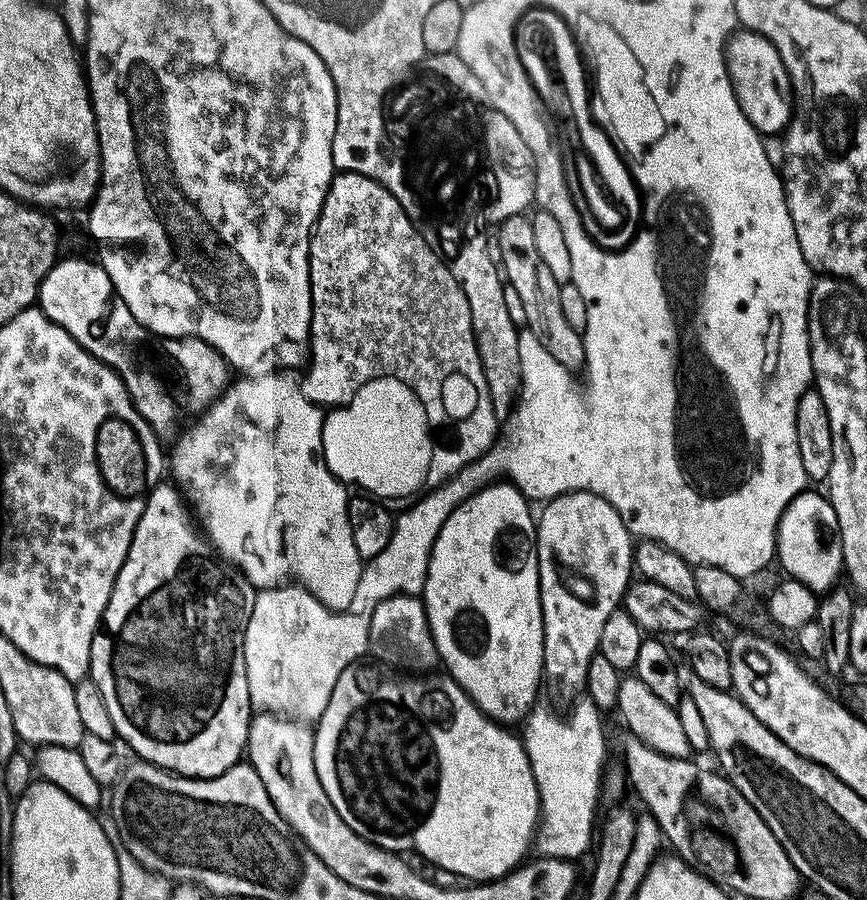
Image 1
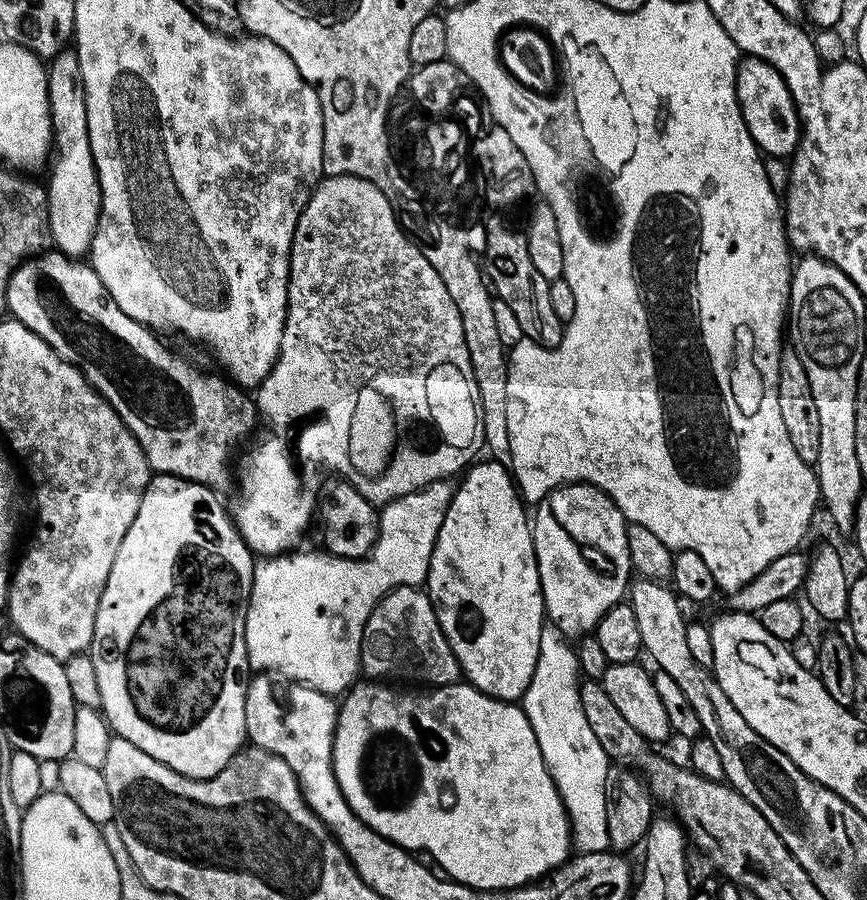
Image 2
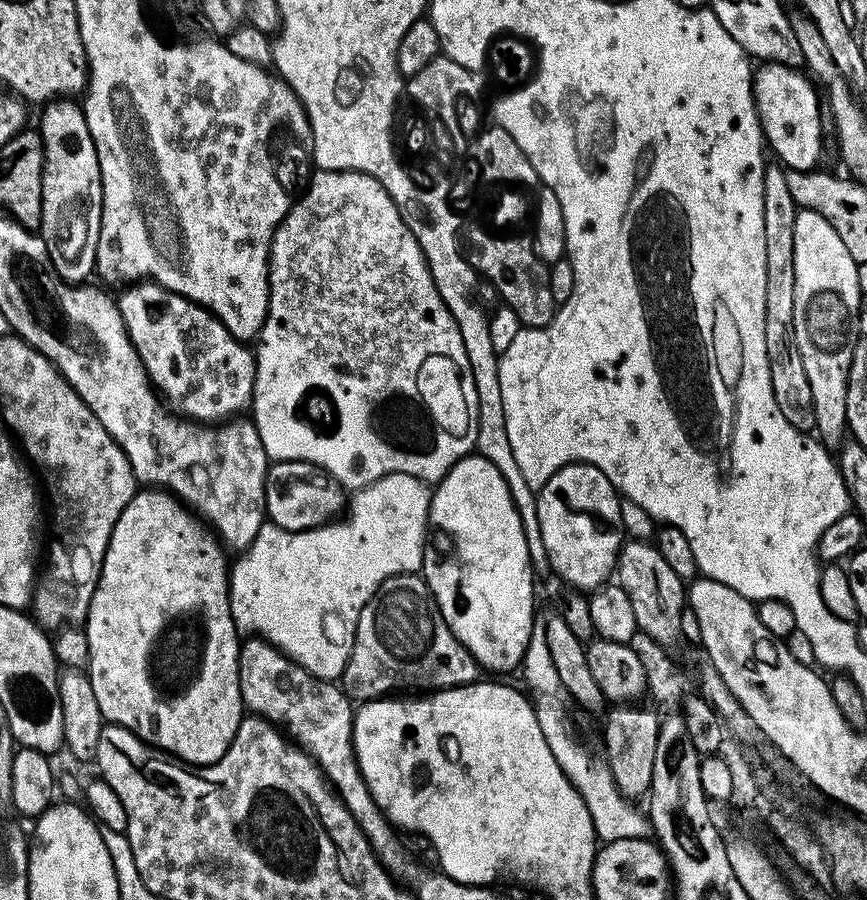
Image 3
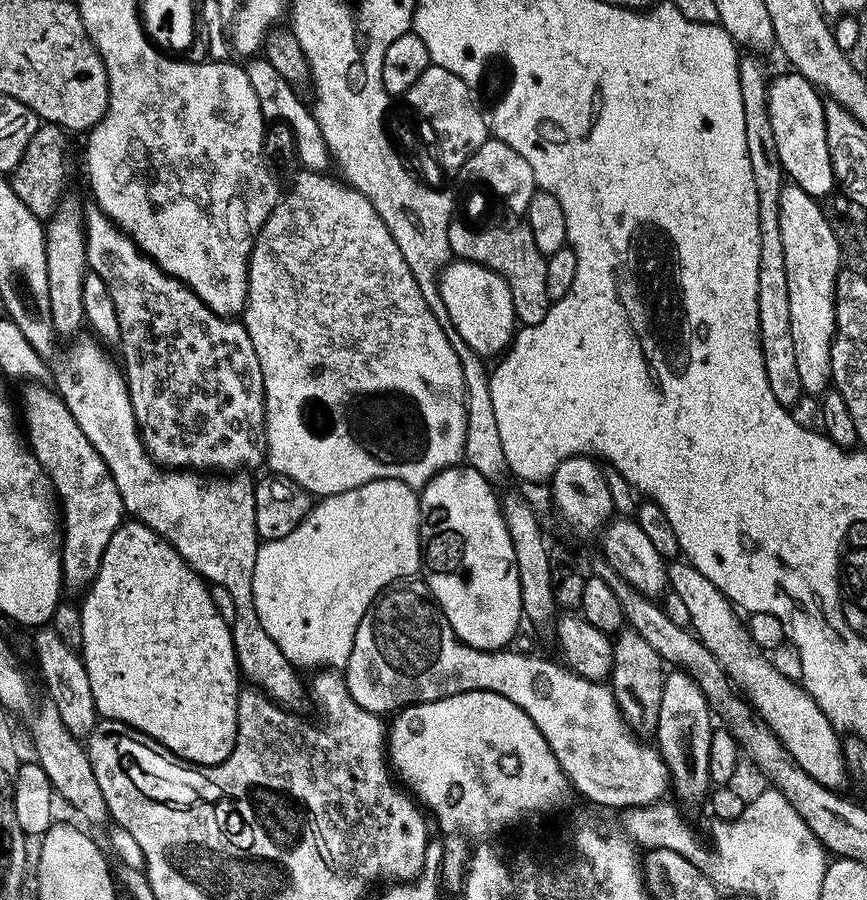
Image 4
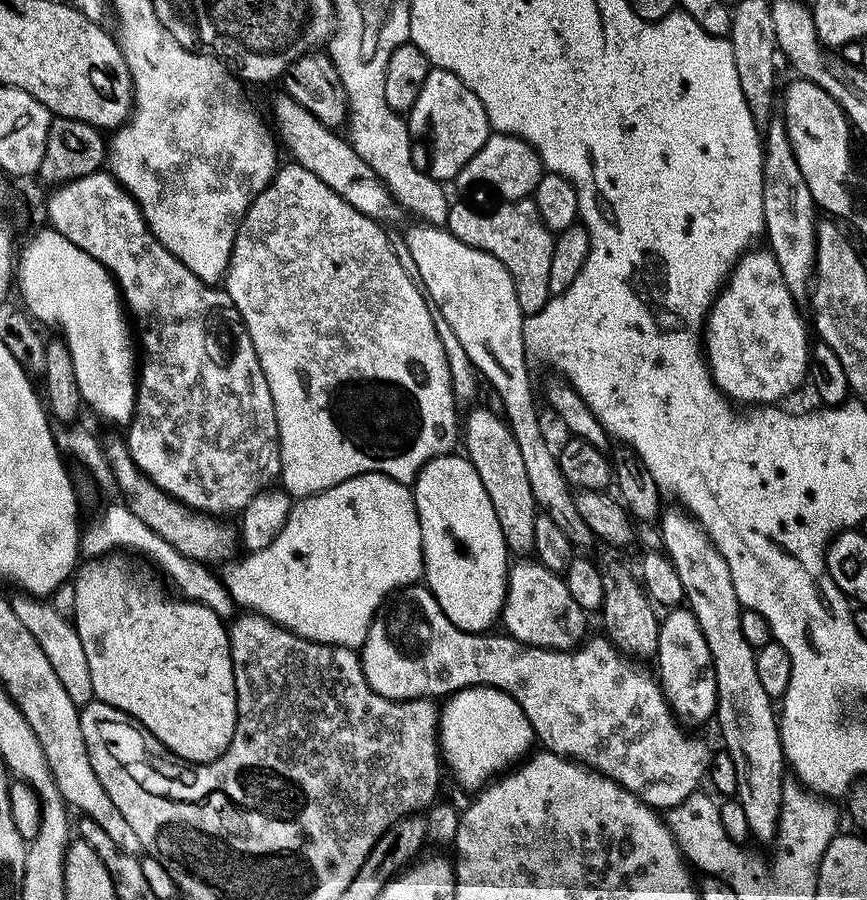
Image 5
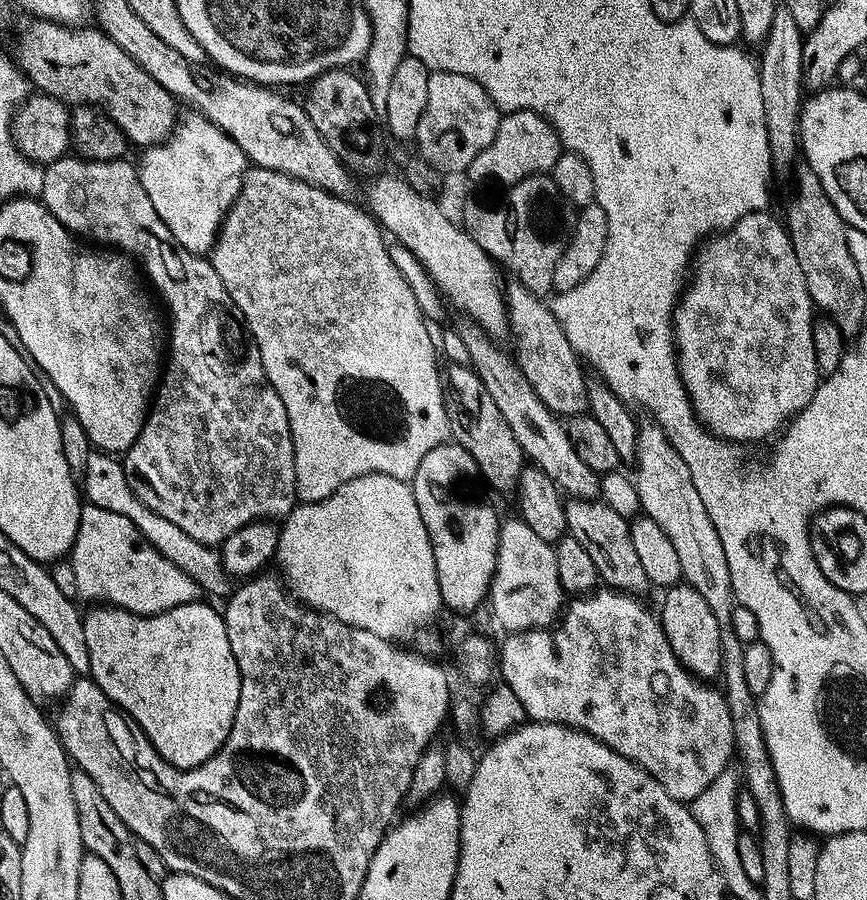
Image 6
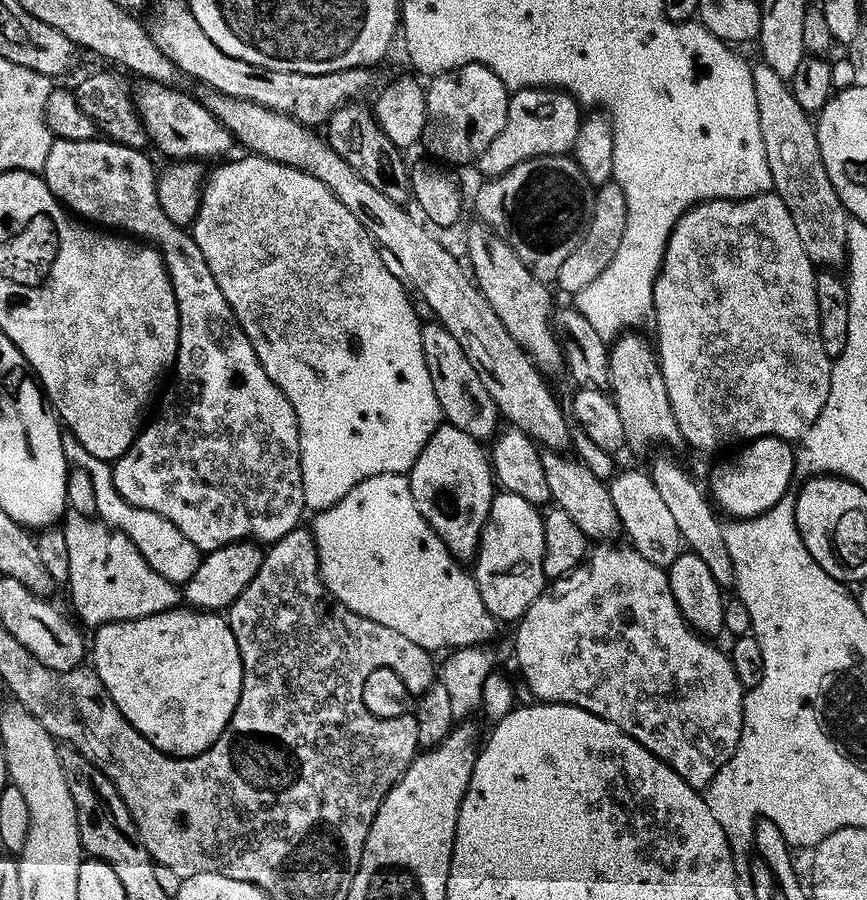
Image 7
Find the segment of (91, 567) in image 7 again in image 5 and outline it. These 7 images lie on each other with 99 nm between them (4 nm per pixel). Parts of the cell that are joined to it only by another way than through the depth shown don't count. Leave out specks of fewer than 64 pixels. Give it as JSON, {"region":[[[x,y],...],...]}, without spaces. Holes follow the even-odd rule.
{"region":[[[122,502],[106,507],[100,514],[98,520],[85,525],[81,533],[81,555],[86,558],[99,558],[115,552],[127,552],[132,550],[146,556],[154,562],[162,571],[164,576],[177,588],[179,595],[186,600],[193,600],[195,604],[206,606],[218,614],[218,618],[225,622],[231,621],[234,616],[234,601],[228,588],[224,585],[223,579],[216,576],[209,565],[203,564],[200,560],[191,560],[174,550],[170,542],[166,542],[160,535],[155,534],[142,518],[138,518],[128,506]]]}

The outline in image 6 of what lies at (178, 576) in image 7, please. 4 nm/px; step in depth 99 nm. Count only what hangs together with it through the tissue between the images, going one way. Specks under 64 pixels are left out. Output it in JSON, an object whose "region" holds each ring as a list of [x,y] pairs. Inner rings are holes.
{"region":[[[99,450],[90,452],[82,481],[82,494],[89,504],[130,518],[134,526],[148,540],[150,546],[164,555],[167,560],[174,562],[174,566],[178,566],[178,570],[190,574],[190,578],[194,578],[205,593],[218,591],[220,583],[226,580],[226,573],[223,566],[220,565],[219,551],[215,547],[190,538],[190,534],[186,534],[186,530],[174,526],[174,522],[162,518],[162,514],[154,514],[154,510],[150,510],[150,506],[143,504],[134,494],[134,490],[130,490],[130,486],[126,482],[123,463],[117,457]]]}

